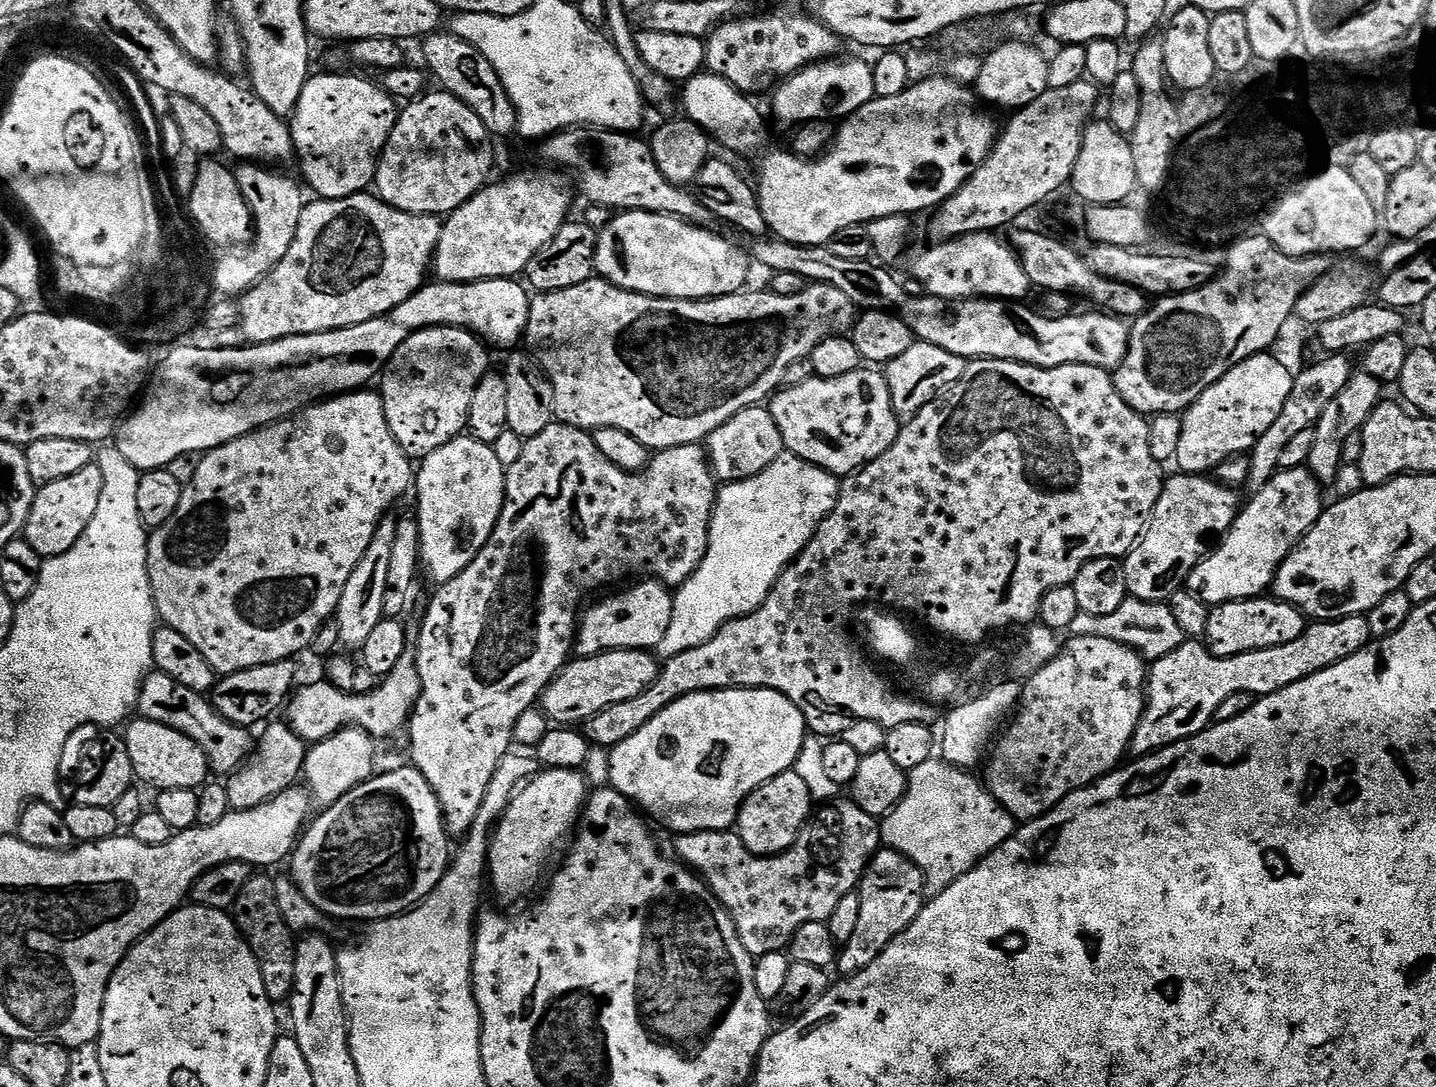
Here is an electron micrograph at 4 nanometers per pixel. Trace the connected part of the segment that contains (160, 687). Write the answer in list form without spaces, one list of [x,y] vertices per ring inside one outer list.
[[[155,670],[148,673],[144,679],[144,685],[140,691],[140,702],[138,712],[141,717],[150,722],[158,722],[162,726],[170,726],[186,738],[198,742],[206,754],[211,771],[216,772],[217,777],[227,778],[253,755],[254,736],[251,736],[249,729],[242,724],[231,724],[213,706],[207,695],[190,690],[182,686],[182,682],[174,682],[170,674],[162,674]]]

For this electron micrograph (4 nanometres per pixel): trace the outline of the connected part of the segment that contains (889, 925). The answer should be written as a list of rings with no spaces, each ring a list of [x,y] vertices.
[[[884,846],[873,856],[860,880],[860,901],[862,910],[858,917],[858,927],[854,929],[854,938],[843,945],[838,952],[839,975],[847,978],[866,970],[898,934],[902,934],[918,918],[926,903],[926,885],[922,870],[910,858],[892,848]]]

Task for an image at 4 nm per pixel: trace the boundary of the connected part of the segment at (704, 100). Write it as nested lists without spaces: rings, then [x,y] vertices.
[[[707,70],[691,76],[683,85],[683,115],[700,125],[713,141],[725,144],[732,152],[752,152],[764,144],[764,116],[747,92],[740,92],[722,76]]]

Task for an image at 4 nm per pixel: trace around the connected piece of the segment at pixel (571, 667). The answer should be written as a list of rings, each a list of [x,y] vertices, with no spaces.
[[[642,648],[580,656],[564,665],[564,669],[548,684],[538,704],[553,725],[580,726],[585,720],[594,718],[594,714],[606,710],[606,706],[614,706],[614,702],[638,698],[642,690],[660,677],[661,671],[661,661],[651,651]]]

